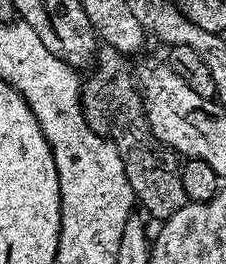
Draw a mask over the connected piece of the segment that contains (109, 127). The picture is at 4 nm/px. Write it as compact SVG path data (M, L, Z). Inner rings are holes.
M112 46L98 47L93 69L87 75L92 74L85 78L81 86L83 122L91 134L100 134L117 148L138 205L144 206L142 209L152 219L166 220L173 216L173 212L181 212L183 205L188 202L185 184L181 184L181 158L159 142L151 131L136 75L131 70L127 71L127 62L125 55Z

